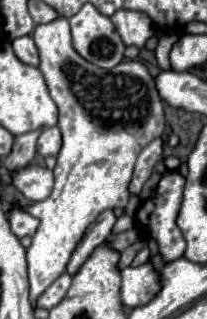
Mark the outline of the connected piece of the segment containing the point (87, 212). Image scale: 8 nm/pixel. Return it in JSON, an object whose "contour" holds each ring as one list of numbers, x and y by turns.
{"contour":[[60,17,52,23,38,25,34,29,34,43,40,51,40,71,46,79,48,91,58,105,60,117,58,127,62,131,62,149,58,153,58,163,54,167,54,189,48,199,34,203,26,207,26,211,40,219,40,227,32,237,32,245,26,251,28,259,28,277,30,277,30,301,36,303,36,299,50,287,50,283,60,277,66,271,66,263,88,229,88,225,104,211,128,205,130,193,128,183,134,171,134,163,138,153,154,139,164,135,166,127,166,113,164,113,164,101,158,95,158,89,154,87,154,79,144,63,140,61,122,61,118,67,110,71,102,71,100,67,88,63,82,59,70,39,70,27,68,19]]}

